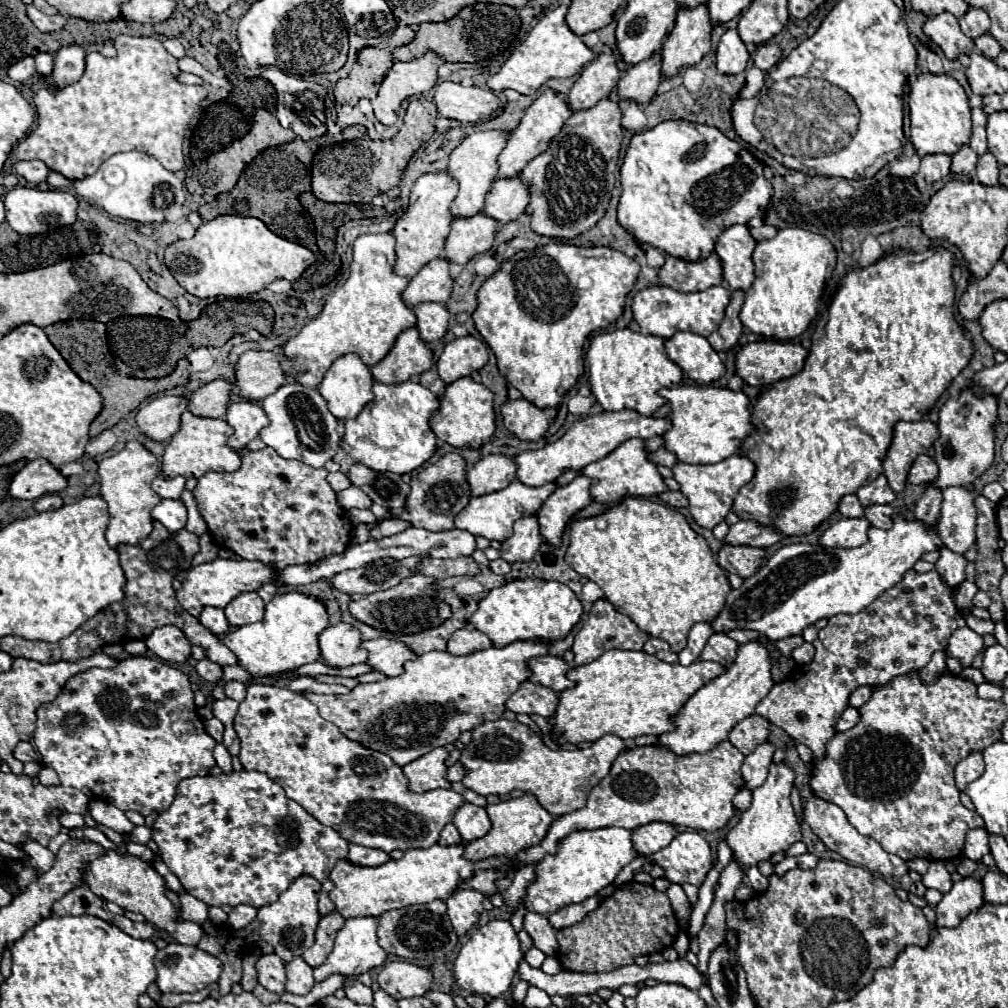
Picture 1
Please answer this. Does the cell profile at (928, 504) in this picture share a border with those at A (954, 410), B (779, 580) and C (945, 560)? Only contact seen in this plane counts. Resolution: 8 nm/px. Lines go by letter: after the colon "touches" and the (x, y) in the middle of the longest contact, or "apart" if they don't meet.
A: touches (936, 487)
B: touches (923, 522)
C: apart

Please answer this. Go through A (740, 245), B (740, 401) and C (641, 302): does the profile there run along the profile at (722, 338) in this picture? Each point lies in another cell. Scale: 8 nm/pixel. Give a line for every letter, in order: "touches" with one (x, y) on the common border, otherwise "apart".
A: touches (739, 289)
B: apart
C: touches (723, 316)

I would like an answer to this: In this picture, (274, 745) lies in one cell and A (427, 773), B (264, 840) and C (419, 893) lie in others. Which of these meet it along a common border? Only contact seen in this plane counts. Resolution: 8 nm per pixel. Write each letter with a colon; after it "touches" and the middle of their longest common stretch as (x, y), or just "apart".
A: touches (419, 792)
B: touches (298, 803)
C: touches (420, 847)

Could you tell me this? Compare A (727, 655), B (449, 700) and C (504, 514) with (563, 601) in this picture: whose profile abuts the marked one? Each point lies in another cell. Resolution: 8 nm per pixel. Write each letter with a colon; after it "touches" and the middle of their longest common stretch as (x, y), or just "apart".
A: apart
B: touches (521, 640)
C: apart

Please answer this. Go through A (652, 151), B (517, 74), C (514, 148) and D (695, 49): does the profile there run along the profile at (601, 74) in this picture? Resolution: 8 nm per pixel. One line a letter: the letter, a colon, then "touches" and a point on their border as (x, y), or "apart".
A: apart
B: touches (587, 64)
C: touches (567, 104)
D: apart

